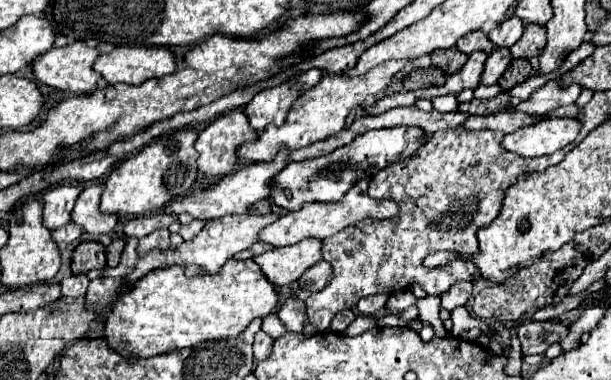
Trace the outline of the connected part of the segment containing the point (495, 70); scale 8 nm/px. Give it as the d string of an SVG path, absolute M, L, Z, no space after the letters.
M494 48L494 52L486 60L486 68L482 72L482 84L486 84L486 86L496 84L498 78L510 66L510 62L512 62L512 54L508 48Z

